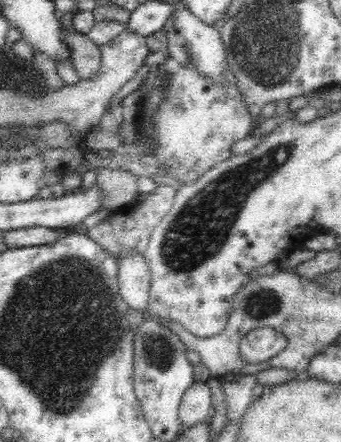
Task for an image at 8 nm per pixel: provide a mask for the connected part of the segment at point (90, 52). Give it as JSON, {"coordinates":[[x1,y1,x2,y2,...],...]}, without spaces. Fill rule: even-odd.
{"coordinates":[[61,24,65,41,71,51,71,64,82,79,95,78,101,64,100,46,89,40,88,35,65,29]]}

